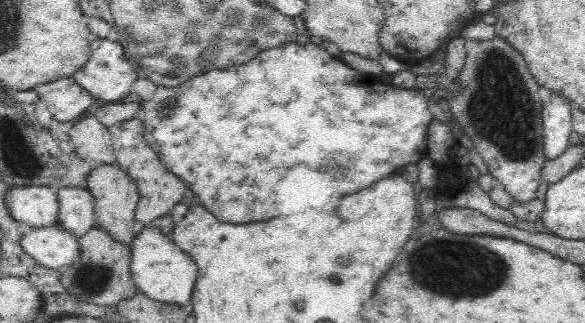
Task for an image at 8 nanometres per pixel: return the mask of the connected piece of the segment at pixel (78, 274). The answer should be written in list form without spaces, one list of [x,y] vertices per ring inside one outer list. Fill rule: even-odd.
[[[96,227],[77,238],[80,249],[80,261],[68,269],[60,269],[62,285],[69,293],[80,297],[85,303],[94,303],[101,307],[117,305],[122,300],[130,300],[138,293],[138,287],[133,283],[130,262],[131,248],[114,240],[106,230]]]

